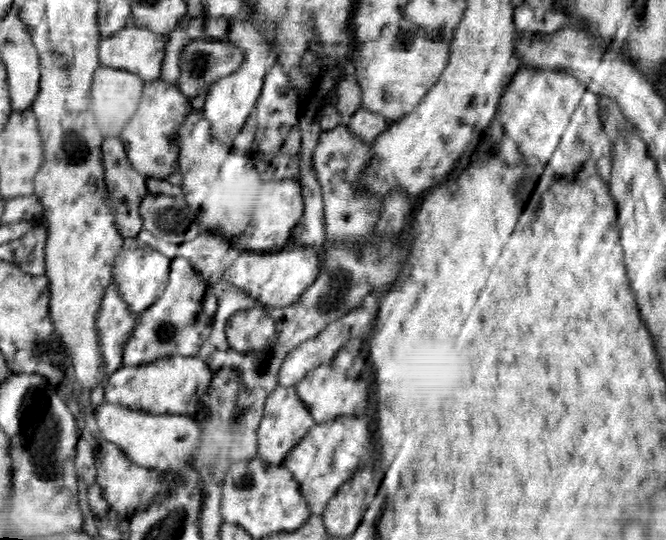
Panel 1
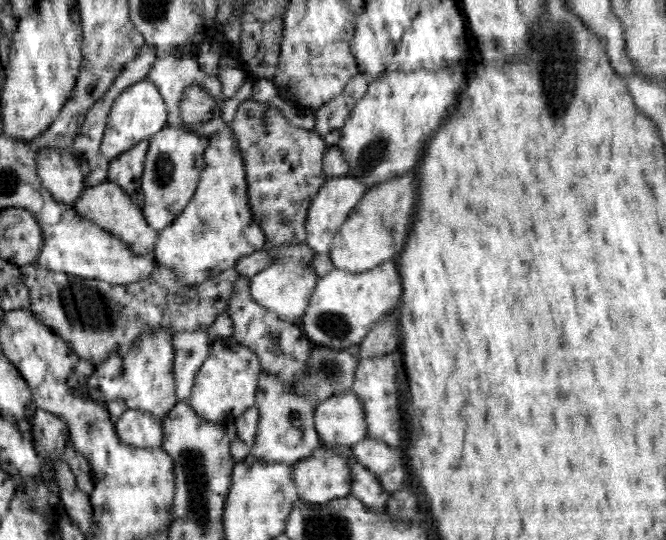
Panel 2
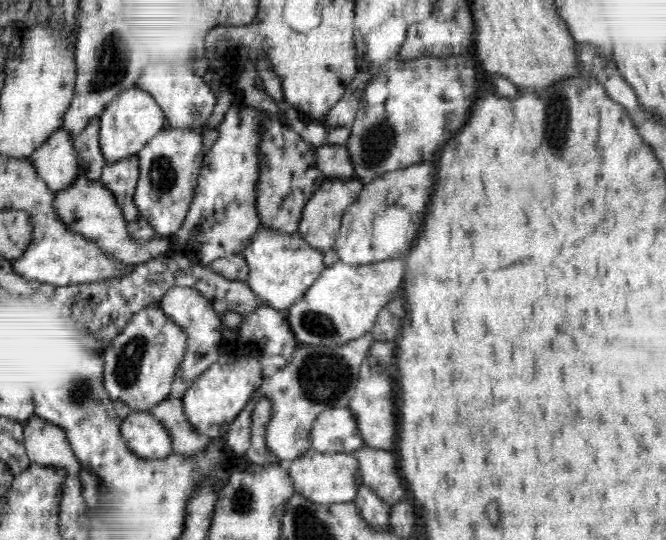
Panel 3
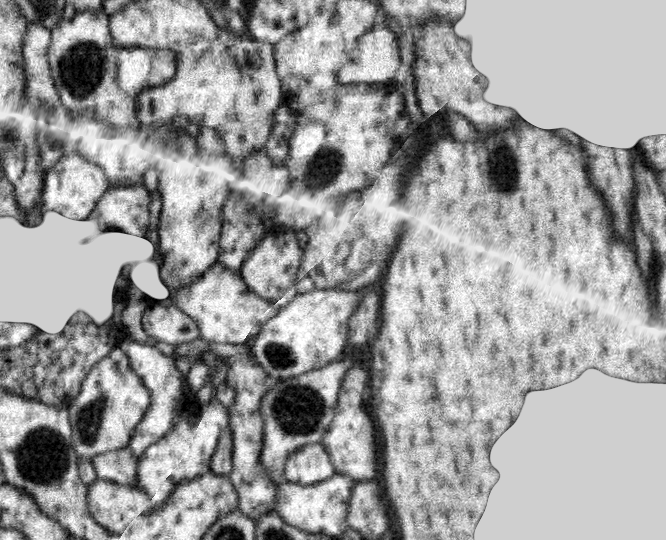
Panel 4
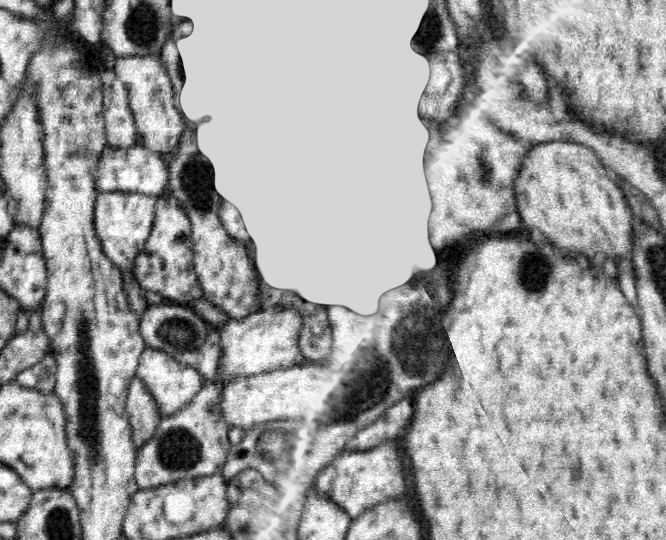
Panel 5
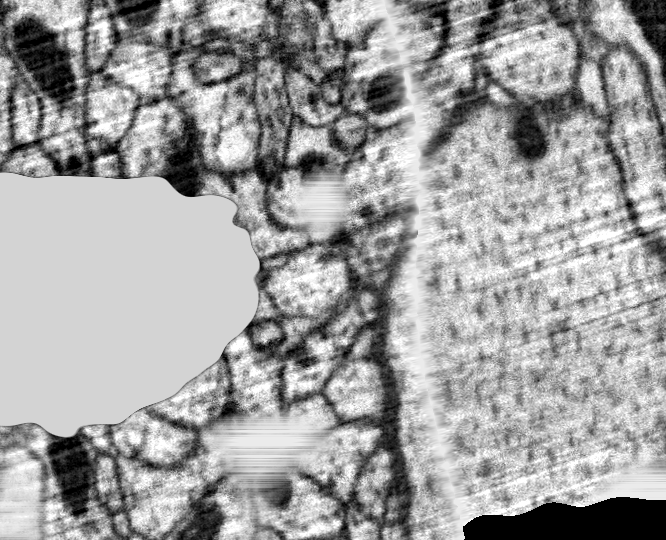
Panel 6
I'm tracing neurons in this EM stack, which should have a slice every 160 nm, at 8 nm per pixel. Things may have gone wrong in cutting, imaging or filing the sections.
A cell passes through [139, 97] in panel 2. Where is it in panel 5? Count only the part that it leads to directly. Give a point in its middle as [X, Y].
[123, 220]

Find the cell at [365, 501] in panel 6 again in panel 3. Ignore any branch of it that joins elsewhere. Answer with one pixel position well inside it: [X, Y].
[378, 467]

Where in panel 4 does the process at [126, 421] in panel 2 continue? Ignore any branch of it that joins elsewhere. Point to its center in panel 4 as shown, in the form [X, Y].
[126, 511]

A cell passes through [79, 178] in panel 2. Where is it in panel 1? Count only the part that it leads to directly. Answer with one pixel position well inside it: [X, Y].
[10, 38]

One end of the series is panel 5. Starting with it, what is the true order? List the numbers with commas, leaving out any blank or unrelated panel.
5, 1, 6, 4, 3, 2

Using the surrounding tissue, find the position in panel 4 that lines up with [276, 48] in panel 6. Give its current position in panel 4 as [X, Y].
[225, 121]

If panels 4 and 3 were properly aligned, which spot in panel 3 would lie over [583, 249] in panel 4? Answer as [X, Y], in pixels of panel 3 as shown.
[630, 244]

